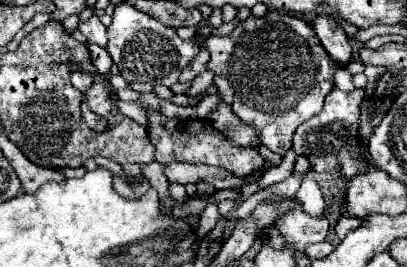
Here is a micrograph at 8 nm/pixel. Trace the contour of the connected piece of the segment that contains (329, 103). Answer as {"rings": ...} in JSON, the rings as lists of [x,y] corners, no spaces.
{"rings":[[[335,88],[327,94],[323,110],[319,114],[315,114],[313,118],[309,118],[303,126],[297,128],[297,132],[293,136],[293,148],[291,150],[297,156],[307,156],[311,170],[329,172],[329,174],[339,172],[347,180],[369,170],[371,164],[365,158],[365,148],[363,148],[361,136],[357,136],[363,96],[365,96],[363,90],[343,92],[343,90]]]}

